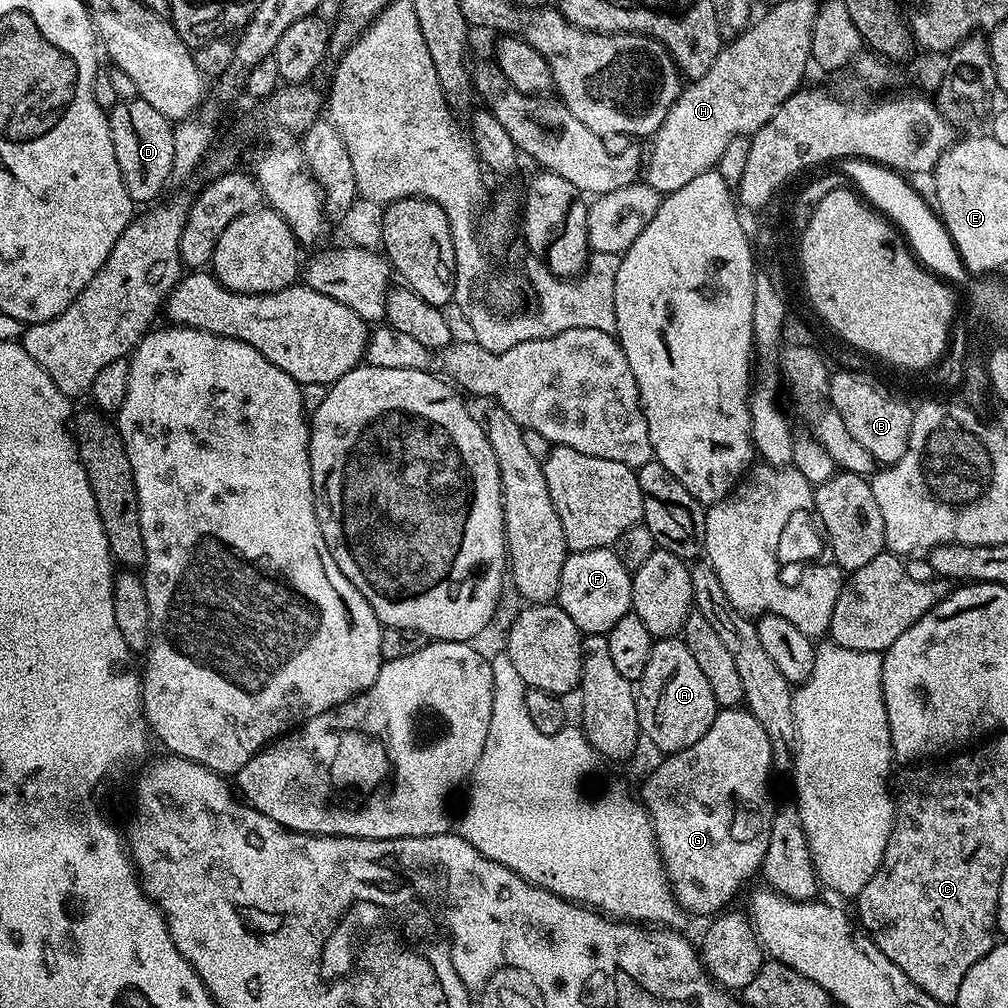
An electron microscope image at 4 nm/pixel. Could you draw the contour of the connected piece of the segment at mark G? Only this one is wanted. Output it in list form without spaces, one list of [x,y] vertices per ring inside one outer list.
[[[747,707],[720,708],[717,711],[714,722],[694,746],[690,746],[681,752],[674,752],[663,757],[664,761],[653,770],[648,776],[648,781],[644,784],[644,796],[642,803],[652,819],[652,829],[656,835],[656,845],[660,851],[660,857],[664,863],[664,872],[668,876],[668,884],[672,887],[672,892],[676,900],[680,903],[681,909],[685,913],[693,912],[696,916],[708,916],[719,913],[727,909],[728,904],[735,896],[736,891],[751,878],[760,872],[760,867],[766,854],[766,842],[770,842],[770,826],[774,815],[774,808],[768,805],[768,775],[773,775],[772,751],[770,750],[770,738],[766,738],[766,730],[762,730],[762,722],[754,718],[754,714],[748,712]]]

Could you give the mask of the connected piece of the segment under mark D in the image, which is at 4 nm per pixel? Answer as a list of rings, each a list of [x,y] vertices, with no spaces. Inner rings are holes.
[[[142,99],[122,100],[108,112],[110,134],[114,138],[114,158],[122,170],[122,182],[137,205],[148,206],[172,180],[174,166],[173,121],[167,120],[150,102]]]

